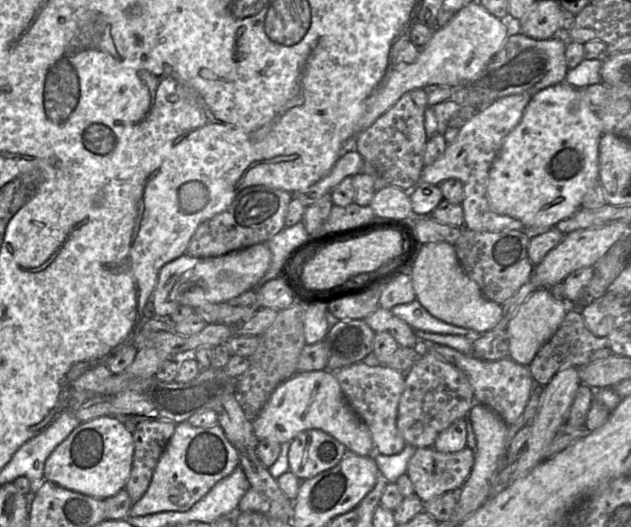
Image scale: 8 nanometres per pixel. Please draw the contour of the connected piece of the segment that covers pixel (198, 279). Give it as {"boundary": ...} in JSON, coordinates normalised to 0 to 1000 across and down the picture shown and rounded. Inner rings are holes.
{"boundary":[[[418,459],[344,488],[304,488],[293,480],[261,501],[252,514],[242,554],[246,596],[269,602],[288,579],[314,584],[328,575],[357,575],[403,548],[429,497],[431,480]]]}

